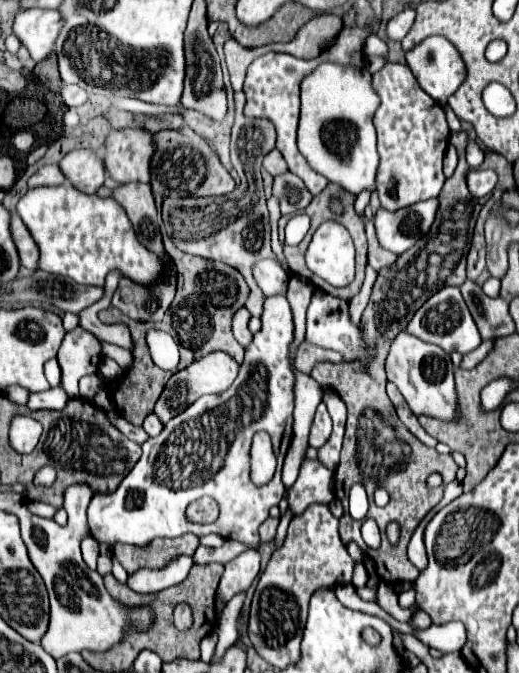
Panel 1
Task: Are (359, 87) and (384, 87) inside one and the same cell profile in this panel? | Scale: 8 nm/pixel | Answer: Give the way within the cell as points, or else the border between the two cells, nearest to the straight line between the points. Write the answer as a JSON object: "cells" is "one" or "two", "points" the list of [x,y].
{"cells":"two","points":[[372,75],[374,92],[380,97],[379,106],[373,117],[376,129],[376,144],[380,157],[379,167]]}

